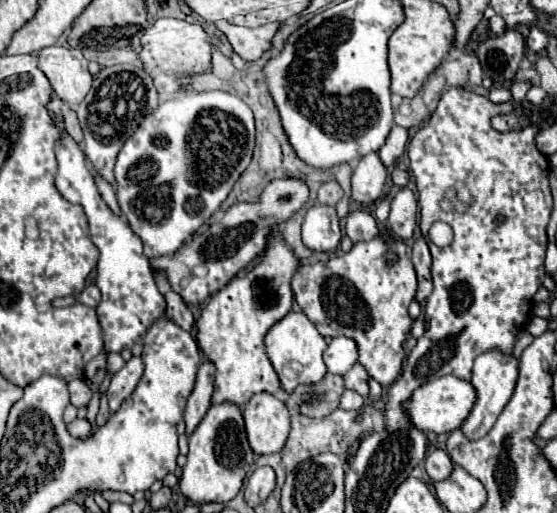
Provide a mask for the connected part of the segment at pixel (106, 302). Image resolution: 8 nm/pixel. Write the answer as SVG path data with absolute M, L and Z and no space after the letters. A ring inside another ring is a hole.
M51 116L53 126L59 130L59 140L55 144L55 154L59 162L59 170L55 176L55 188L59 194L69 200L71 204L79 204L87 216L89 222L89 236L91 242L99 250L99 262L97 262L97 288L101 290L101 302L97 306L99 324L103 330L103 352L121 352L125 348L131 348L139 338L145 334L145 330L157 322L165 314L165 298L157 290L155 278L149 268L149 260L143 254L141 240L137 234L133 234L131 226L117 214L111 212L111 208L103 202L93 174L85 166L85 154L75 144L75 140L67 134L63 126L61 116ZM135 258L139 260L139 274L135 272Z

